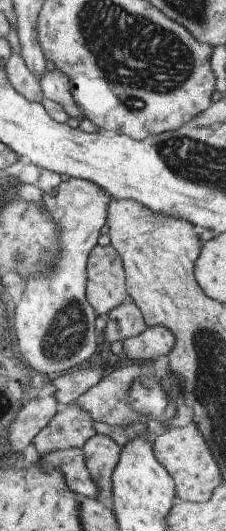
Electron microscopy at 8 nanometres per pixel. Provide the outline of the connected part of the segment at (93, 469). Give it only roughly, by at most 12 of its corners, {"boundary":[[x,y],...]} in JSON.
{"boundary":[[92,435],[84,463],[98,485],[95,499],[111,509],[111,474],[120,447],[110,437]]}

